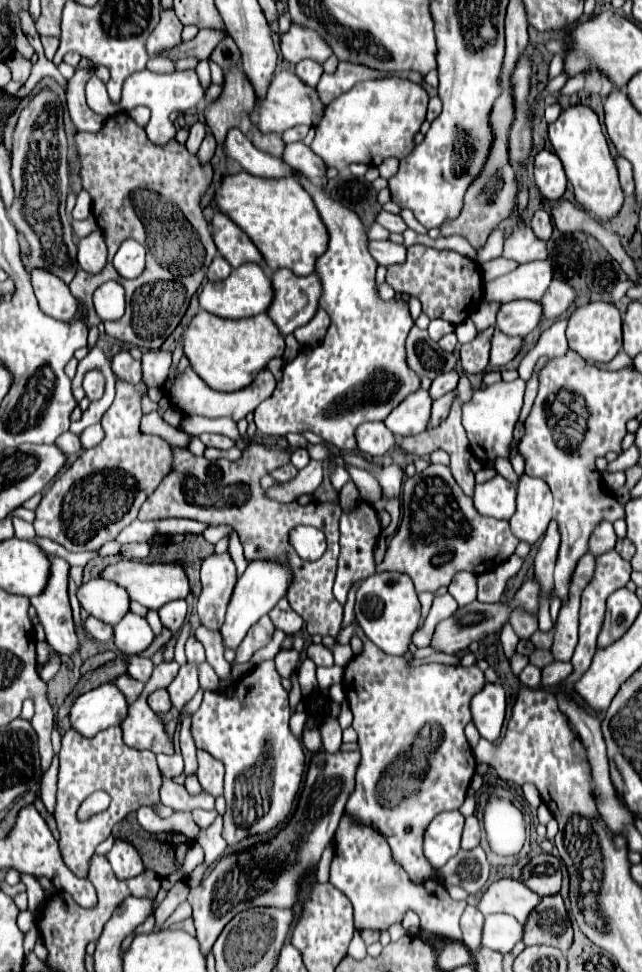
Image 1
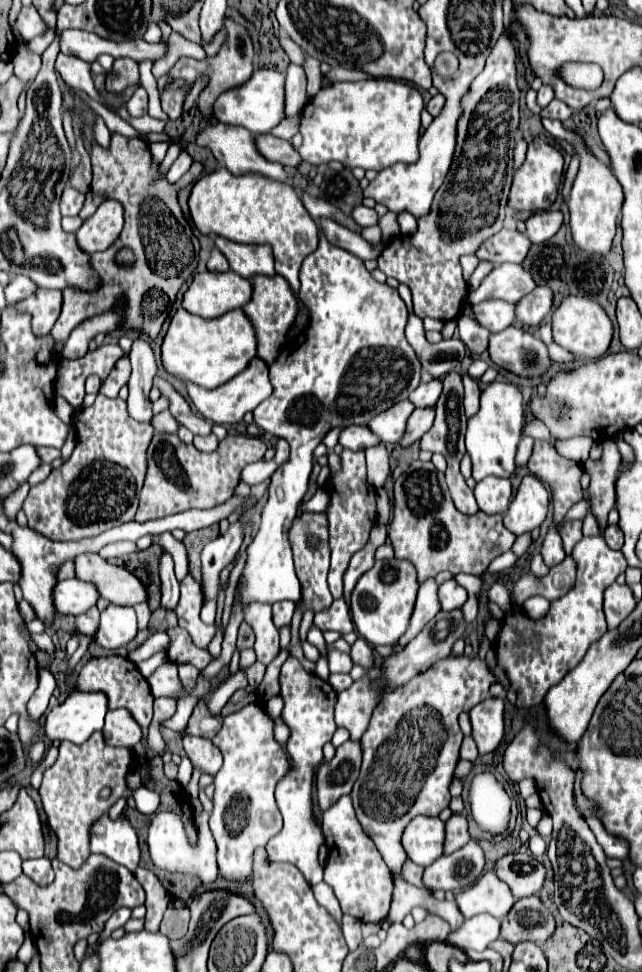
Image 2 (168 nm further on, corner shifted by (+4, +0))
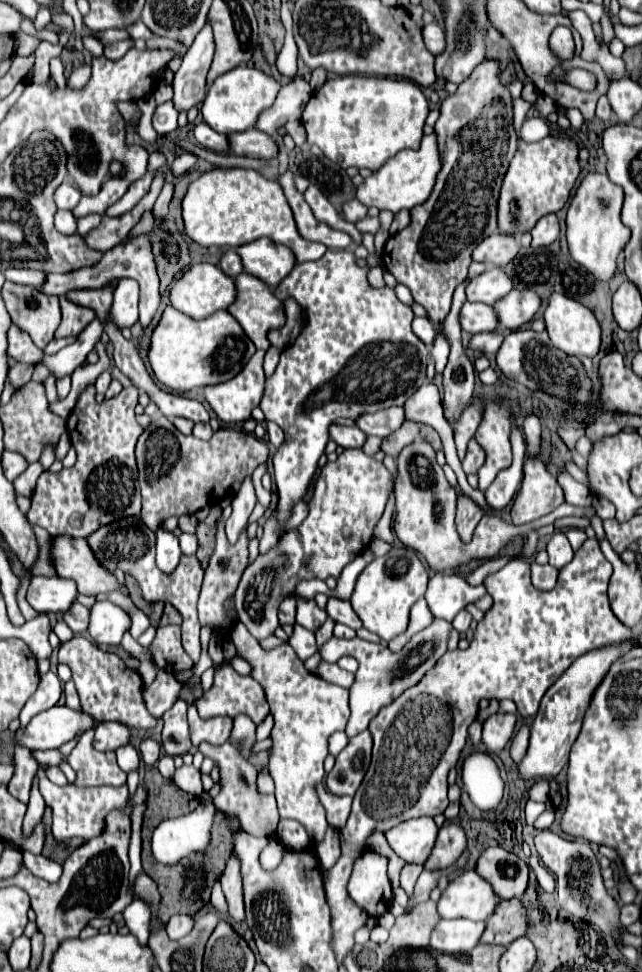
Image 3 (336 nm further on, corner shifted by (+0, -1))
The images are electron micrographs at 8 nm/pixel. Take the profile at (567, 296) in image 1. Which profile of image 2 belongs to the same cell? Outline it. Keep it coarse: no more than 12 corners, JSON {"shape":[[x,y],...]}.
{"shape":[[536,286],[516,302],[516,322],[538,326],[552,310],[552,290]]}

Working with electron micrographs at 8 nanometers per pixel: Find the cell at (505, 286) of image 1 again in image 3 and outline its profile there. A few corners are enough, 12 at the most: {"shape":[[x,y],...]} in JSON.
{"shape":[[500,267],[470,279],[468,301],[494,305],[514,289]]}

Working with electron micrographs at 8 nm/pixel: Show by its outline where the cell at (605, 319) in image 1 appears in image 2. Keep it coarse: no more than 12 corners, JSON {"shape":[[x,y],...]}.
{"shape":[[562,298],[552,338],[596,360],[610,346],[612,322],[594,300]]}

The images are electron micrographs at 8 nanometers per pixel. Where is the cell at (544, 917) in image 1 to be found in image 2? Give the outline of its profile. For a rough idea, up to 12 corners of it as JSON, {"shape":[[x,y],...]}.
{"shape":[[538,896],[520,898],[502,918],[500,938],[544,944],[554,916]]}

